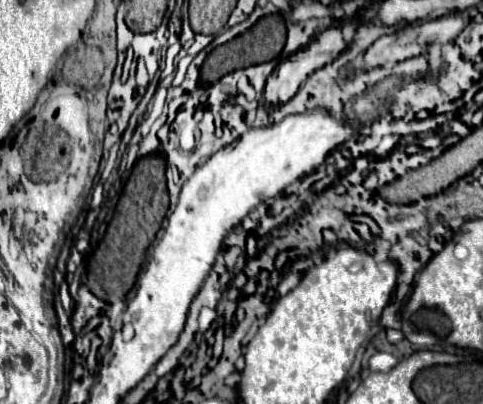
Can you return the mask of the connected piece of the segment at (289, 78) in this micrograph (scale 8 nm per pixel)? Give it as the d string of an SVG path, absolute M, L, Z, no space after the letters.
M328 28L324 32L320 32L316 36L316 40L306 48L306 50L298 50L294 52L292 56L280 60L280 64L274 68L274 72L268 76L266 80L266 88L264 88L264 102L274 108L274 106L280 106L280 104L286 104L300 88L300 84L306 80L308 74L312 74L316 68L322 68L324 64L332 62L340 52L346 50L346 44L342 40L342 34L340 34L340 28Z

